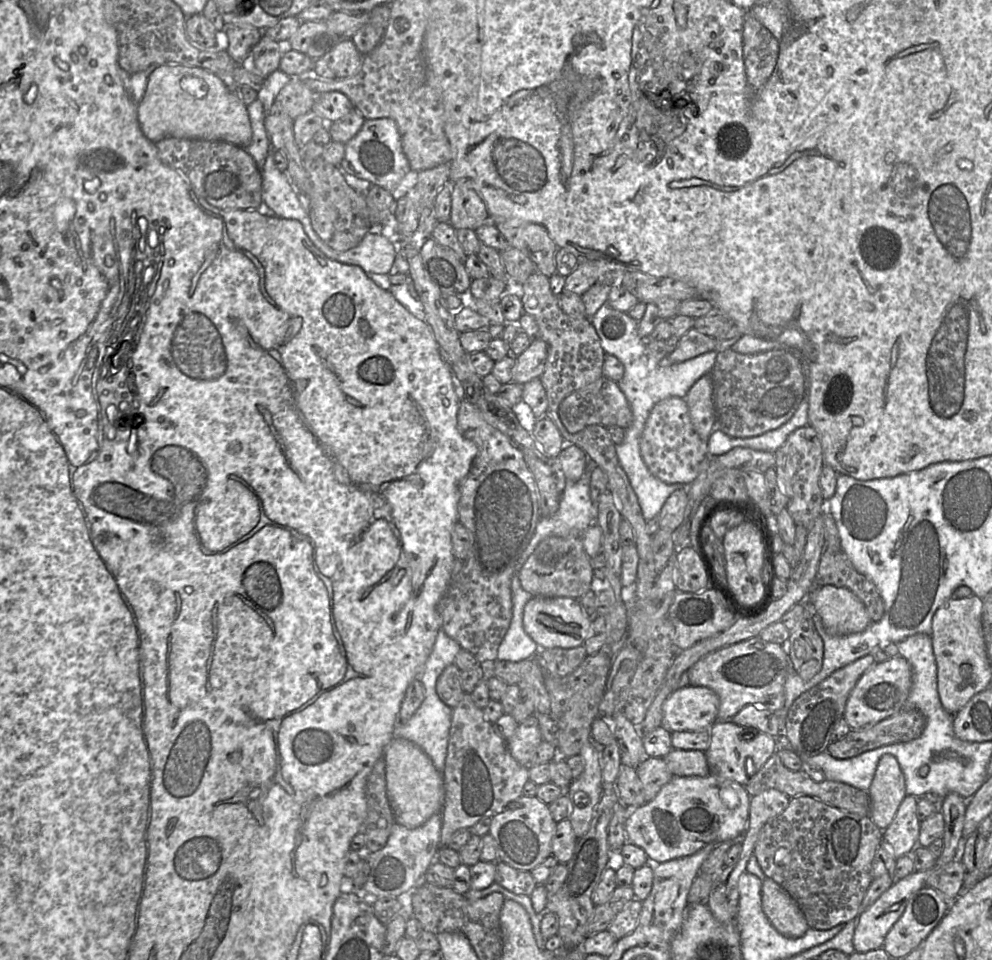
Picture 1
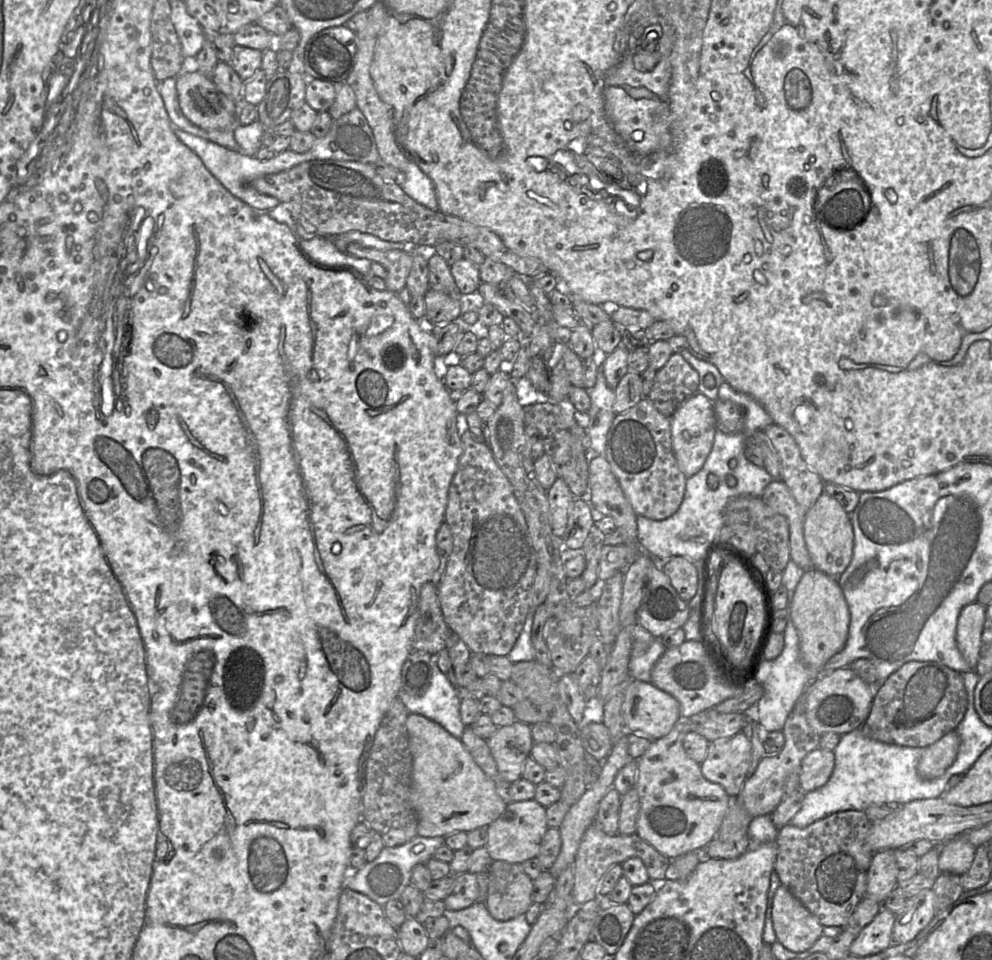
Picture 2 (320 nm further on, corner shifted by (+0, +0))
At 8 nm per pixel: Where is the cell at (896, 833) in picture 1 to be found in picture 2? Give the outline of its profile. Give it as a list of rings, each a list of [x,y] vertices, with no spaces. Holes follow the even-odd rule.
[[[896,849],[881,850],[873,854],[868,871],[866,896],[883,903],[892,890],[899,885]]]

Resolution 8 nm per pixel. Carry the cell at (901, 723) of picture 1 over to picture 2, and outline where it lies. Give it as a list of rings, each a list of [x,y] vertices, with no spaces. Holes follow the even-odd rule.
[[[910,661],[874,687],[870,713],[860,727],[869,738],[909,747],[927,747],[963,720],[968,695],[960,672],[937,662]]]

